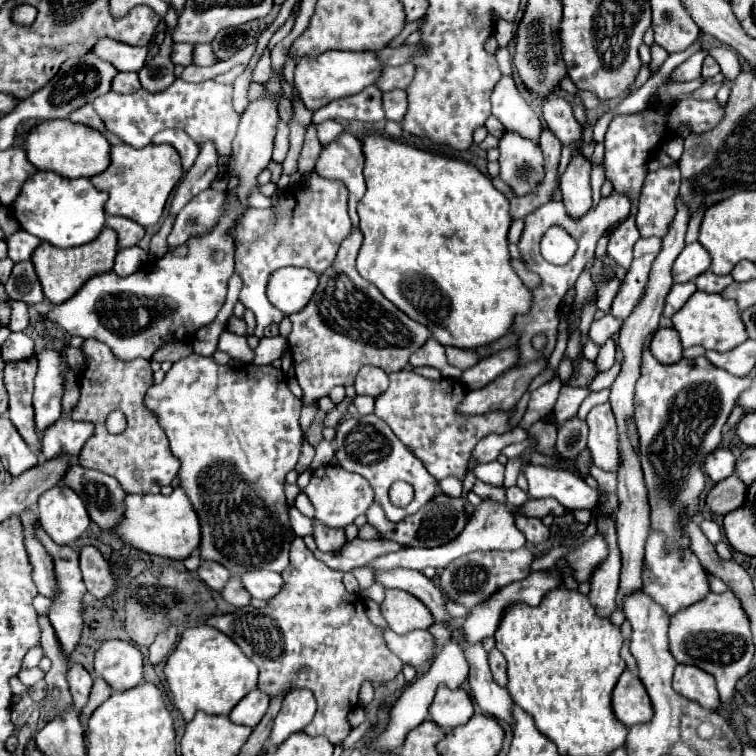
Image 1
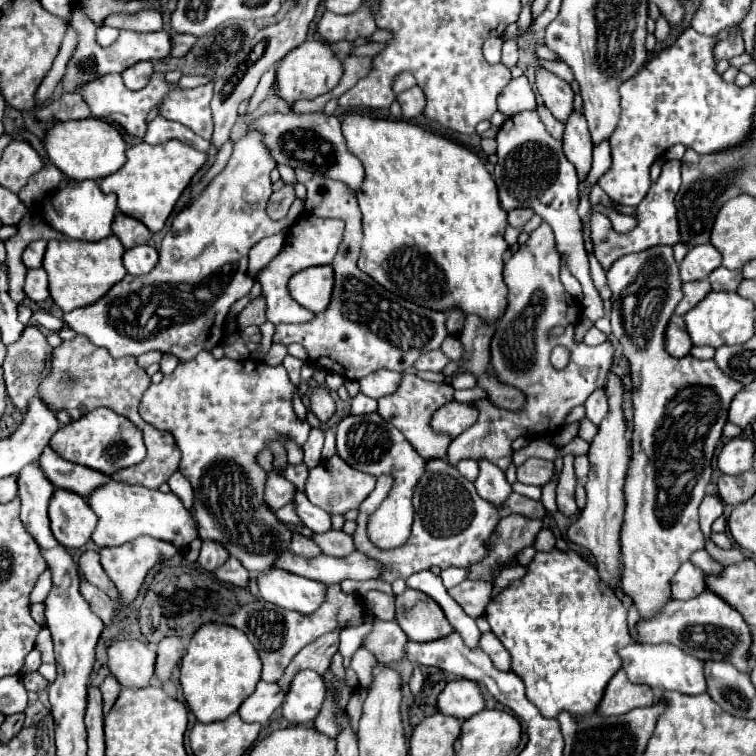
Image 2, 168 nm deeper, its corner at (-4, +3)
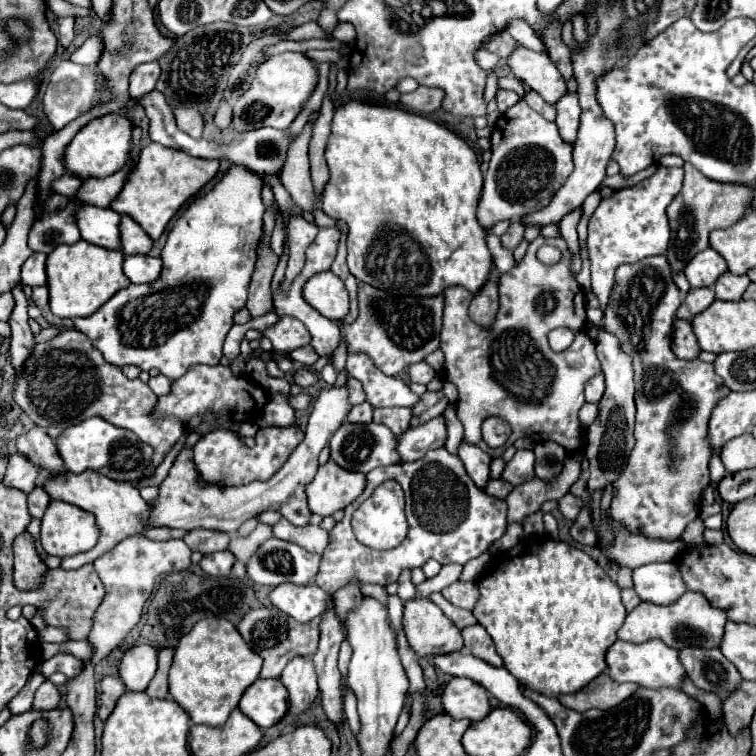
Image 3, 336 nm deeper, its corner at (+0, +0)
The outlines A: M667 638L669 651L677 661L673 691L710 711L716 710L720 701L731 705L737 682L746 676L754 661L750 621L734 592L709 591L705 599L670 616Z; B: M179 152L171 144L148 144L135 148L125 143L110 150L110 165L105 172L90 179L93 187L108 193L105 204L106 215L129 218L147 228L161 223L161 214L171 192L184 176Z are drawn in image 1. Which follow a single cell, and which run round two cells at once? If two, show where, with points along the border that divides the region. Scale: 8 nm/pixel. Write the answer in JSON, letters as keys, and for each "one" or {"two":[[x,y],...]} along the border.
{"A":{"two":[[677,663],[696,665],[710,674],[715,680],[720,700]]},"B":"one"}

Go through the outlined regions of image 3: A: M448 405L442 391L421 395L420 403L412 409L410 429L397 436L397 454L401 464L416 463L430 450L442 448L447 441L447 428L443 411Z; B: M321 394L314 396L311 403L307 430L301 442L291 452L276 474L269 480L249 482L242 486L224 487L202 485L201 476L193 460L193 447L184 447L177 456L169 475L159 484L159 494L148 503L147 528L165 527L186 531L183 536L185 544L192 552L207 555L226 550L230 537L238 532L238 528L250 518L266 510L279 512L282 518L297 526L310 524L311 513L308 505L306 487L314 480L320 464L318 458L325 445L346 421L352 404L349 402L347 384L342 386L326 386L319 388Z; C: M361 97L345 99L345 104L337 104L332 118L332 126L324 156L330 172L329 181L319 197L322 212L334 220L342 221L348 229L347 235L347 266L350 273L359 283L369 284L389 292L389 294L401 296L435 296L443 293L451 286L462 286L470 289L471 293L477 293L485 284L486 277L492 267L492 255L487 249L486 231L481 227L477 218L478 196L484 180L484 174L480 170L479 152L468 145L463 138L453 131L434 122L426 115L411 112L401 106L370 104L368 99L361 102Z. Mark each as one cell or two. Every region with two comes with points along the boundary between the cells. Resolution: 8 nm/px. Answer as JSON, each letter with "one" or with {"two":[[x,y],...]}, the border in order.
{"A":{"two":[[442,415],[434,416],[425,423],[410,428]]},"B":{"two":[[186,531],[193,527],[206,527],[225,531],[230,536]]},"C":"one"}

